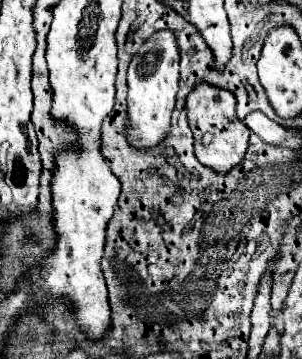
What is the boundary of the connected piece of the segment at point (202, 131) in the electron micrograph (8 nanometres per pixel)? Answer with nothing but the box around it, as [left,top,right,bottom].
[186,83,250,175]

